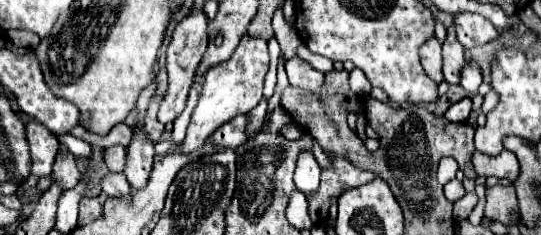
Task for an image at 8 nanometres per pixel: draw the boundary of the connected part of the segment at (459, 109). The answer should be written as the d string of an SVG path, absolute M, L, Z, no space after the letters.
M464 97L462 101L458 101L458 103L454 103L448 111L446 111L446 119L448 121L458 121L458 123L464 123L468 117L470 117L470 113L472 113L472 101L470 101L470 97Z

